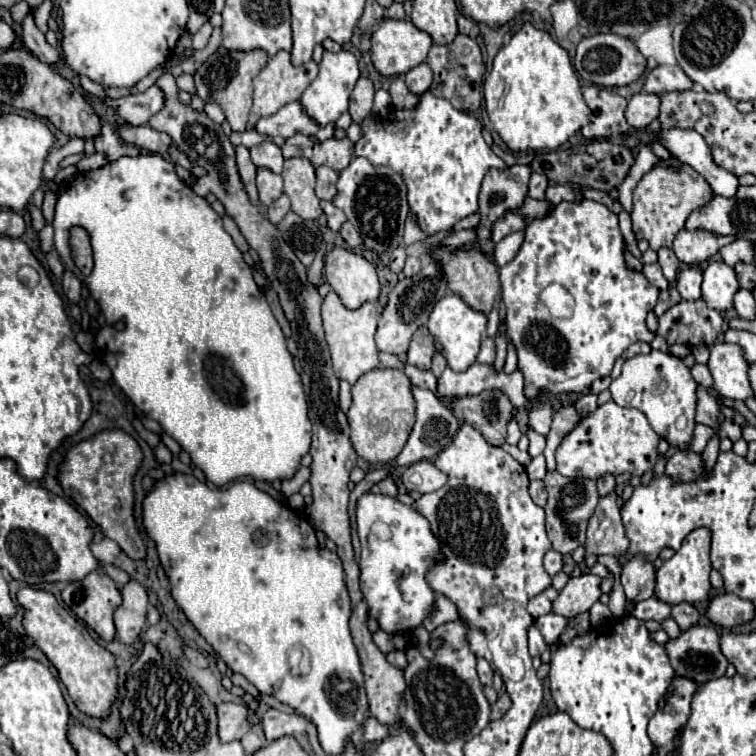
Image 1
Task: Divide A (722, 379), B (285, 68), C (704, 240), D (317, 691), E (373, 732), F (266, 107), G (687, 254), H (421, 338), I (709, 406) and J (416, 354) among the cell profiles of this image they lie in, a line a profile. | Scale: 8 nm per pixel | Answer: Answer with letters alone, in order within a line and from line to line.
A
B F
C G
D
E
H J
I

